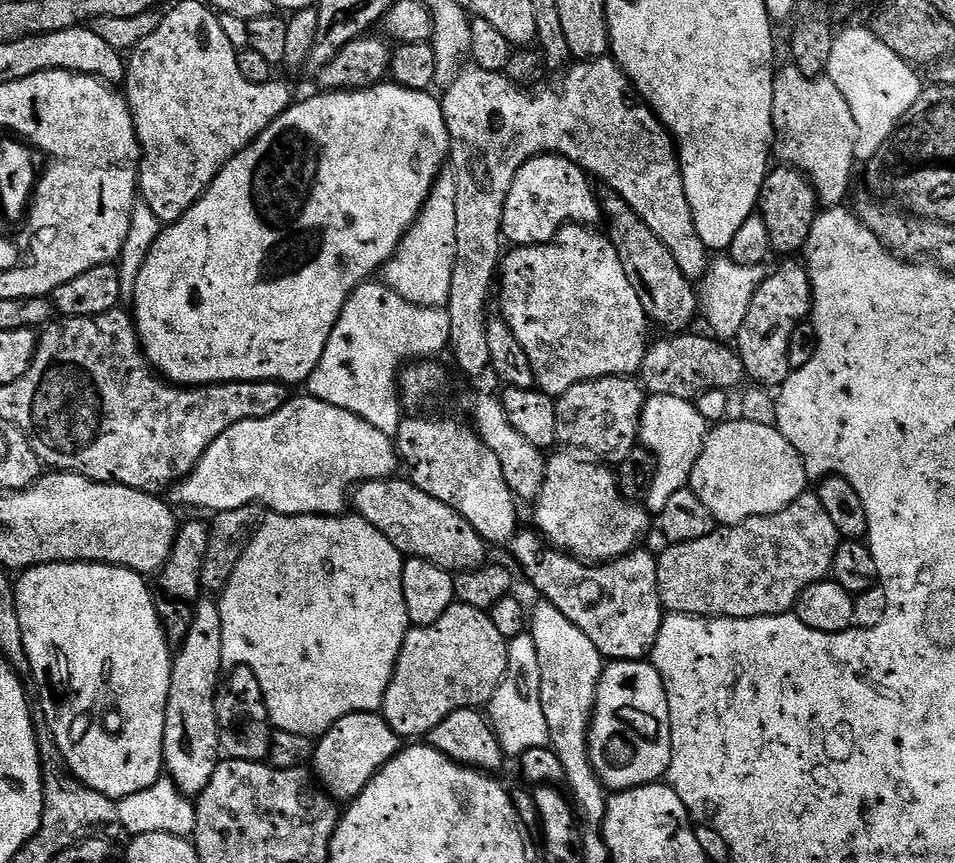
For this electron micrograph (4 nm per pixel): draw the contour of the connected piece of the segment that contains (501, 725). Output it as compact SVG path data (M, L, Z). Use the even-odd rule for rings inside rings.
M525 634L509 640L508 669L486 708L491 728L500 740L505 757L519 758L532 747L549 747L550 730L546 726L546 714L542 714L541 682L542 674L538 670L538 650L534 646L534 638Z

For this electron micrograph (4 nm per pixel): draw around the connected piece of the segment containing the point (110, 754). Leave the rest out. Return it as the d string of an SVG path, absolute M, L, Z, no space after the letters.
M39 564L37 568L30 568L19 573L18 579L15 581L14 587L16 590L16 605L18 606L18 626L22 630L22 642L26 646L26 658L32 667L32 674L30 677L31 683L36 683L36 688L40 691L40 700L38 700L38 707L44 712L46 722L50 726L50 730L54 734L54 742L58 742L58 750L62 750L62 758L66 758L66 766L70 766L70 770L75 776L83 782L90 790L98 790L98 794L106 794L110 799L117 802L124 800L130 794L138 794L138 790L146 790L150 786L154 786L154 782L162 779L164 772L164 758L163 758L163 727L166 723L166 706L167 695L170 691L170 680L172 661L174 657L173 649L168 642L168 636L164 633L164 628L160 625L158 618L158 610L154 606L154 598L152 597L152 589L149 581L141 573L123 568L122 566L114 566L113 564Z

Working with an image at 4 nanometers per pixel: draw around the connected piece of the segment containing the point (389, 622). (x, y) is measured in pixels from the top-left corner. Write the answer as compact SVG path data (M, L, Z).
M355 514L338 516L278 516L265 515L264 521L246 546L242 558L238 558L238 566L234 566L234 574L230 574L230 582L219 593L218 605L222 622L222 664L229 669L249 668L258 678L258 686L262 686L264 703L268 706L268 719L275 731L289 731L290 734L319 738L331 730L344 715L355 712L379 713L384 707L386 690L396 669L398 654L402 650L402 642L408 629L406 614L406 598L402 594L402 570L405 557L370 522Z

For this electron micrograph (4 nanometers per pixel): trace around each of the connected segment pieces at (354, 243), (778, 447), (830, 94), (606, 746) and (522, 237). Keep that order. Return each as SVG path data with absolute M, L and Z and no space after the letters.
M381 82L372 88L358 88L355 90L324 90L319 93L321 96L312 96L309 100L293 103L284 113L268 127L265 132L254 140L250 147L243 148L238 155L233 158L228 165L222 169L214 178L214 182L208 187L203 200L194 202L194 206L190 206L188 215L182 217L179 222L171 225L170 230L162 230L158 234L157 241L150 247L149 254L142 264L142 268L138 273L136 288L130 297L131 311L134 313L136 321L136 333L140 335L140 344L144 348L144 355L151 362L153 369L163 379L177 386L207 386L210 384L229 384L235 380L274 380L285 386L293 386L292 384L303 385L308 380L312 371L318 366L319 360L322 358L323 351L326 350L326 344L330 339L331 331L334 330L335 324L339 320L339 316L346 306L348 296L364 281L375 277L377 273L383 269L396 254L396 247L402 242L402 238L412 229L412 223L418 218L418 214L423 210L424 203L428 200L432 187L436 184L437 178L441 172L445 171L446 165L450 160L450 145L448 142L448 131L446 130L446 118L444 117L444 109L441 101L432 97L431 91L419 92L418 90L410 90L404 88L401 84L395 82Z
M729 418L709 431L702 452L694 462L694 470L688 479L692 492L702 498L702 503L714 514L717 525L740 524L752 516L769 516L778 514L778 510L786 510L795 500L809 491L810 478L806 474L806 466L794 446L778 429L761 426L758 422L746 422L739 418Z
M795 66L781 67L774 78L774 114L772 115L772 125L776 131L774 137L774 156L781 165L789 168L797 168L806 179L812 183L812 188L816 192L816 199L824 206L840 206L844 199L848 196L848 187L852 184L852 167L858 163L856 154L856 123L854 122L854 114L850 110L850 102L846 102L846 98L842 98L842 90L838 90L838 86L834 86L834 82L828 75L807 76L802 74L802 70L798 70Z
M614 660L605 663L604 673L596 687L596 705L592 725L588 727L588 753L594 770L605 789L625 792L638 786L663 781L668 774L672 743L670 742L670 706L664 680L655 663L643 660Z
M545 154L543 156L535 156L533 160L528 160L520 167L518 174L514 174L514 182L510 186L510 194L506 194L506 206L502 210L502 236L505 241L509 240L509 245L525 248L526 246L534 246L535 244L550 244L556 239L556 235L560 233L560 229L566 224L583 224L591 225L592 208L594 212L594 201L597 199L598 192L592 189L593 181L590 179L587 172L580 168L574 162L570 162L566 157L559 154Z

